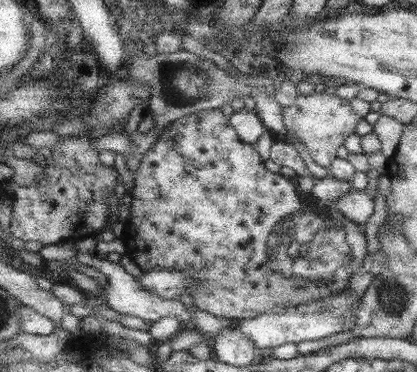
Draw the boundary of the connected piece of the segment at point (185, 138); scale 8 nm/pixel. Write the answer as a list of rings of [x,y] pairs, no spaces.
[[[219,109],[201,111],[188,117],[183,117],[167,127],[159,137],[156,145],[152,147],[142,159],[139,170],[135,173],[135,187],[131,191],[133,196],[131,209],[131,225],[133,225],[133,239],[125,239],[129,245],[126,254],[131,257],[141,269],[146,272],[170,269],[171,271],[186,271],[194,279],[198,279],[192,289],[192,297],[197,307],[219,318],[227,319],[251,319],[265,315],[275,309],[305,306],[322,297],[332,297],[338,293],[345,293],[352,287],[352,281],[368,260],[369,241],[364,225],[353,221],[341,210],[331,209],[321,203],[311,203],[303,195],[299,195],[297,185],[285,174],[279,175],[269,171],[265,165],[265,159],[257,151],[254,144],[245,143],[233,125],[231,117],[228,117]]]

